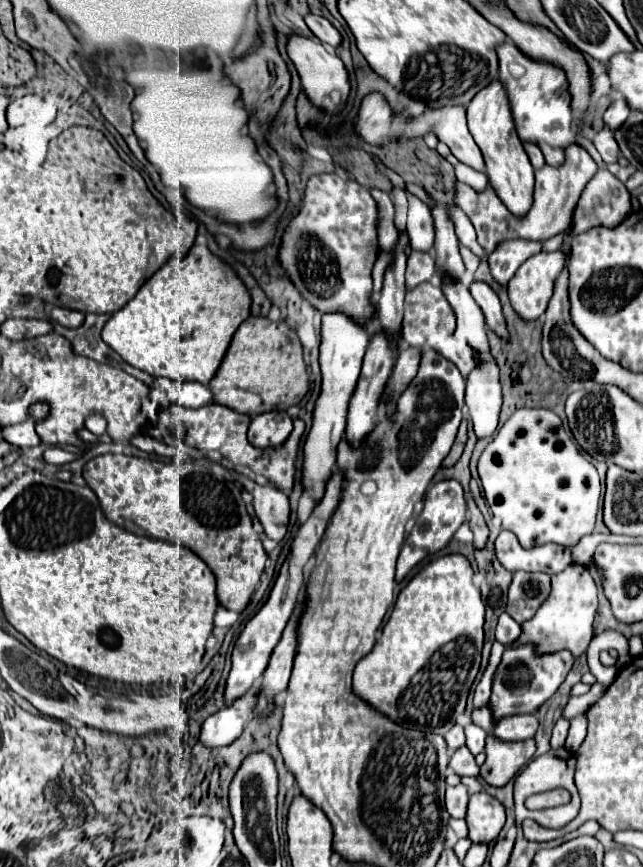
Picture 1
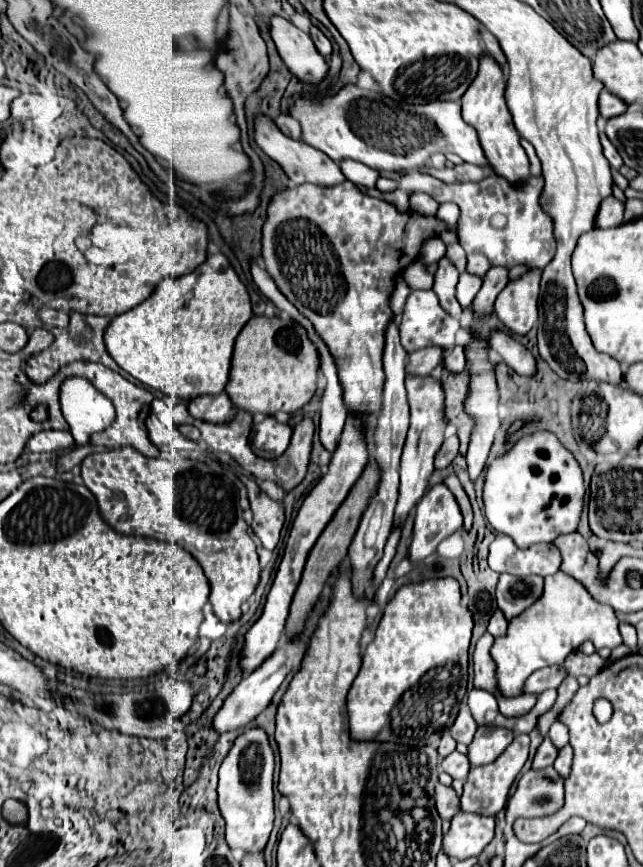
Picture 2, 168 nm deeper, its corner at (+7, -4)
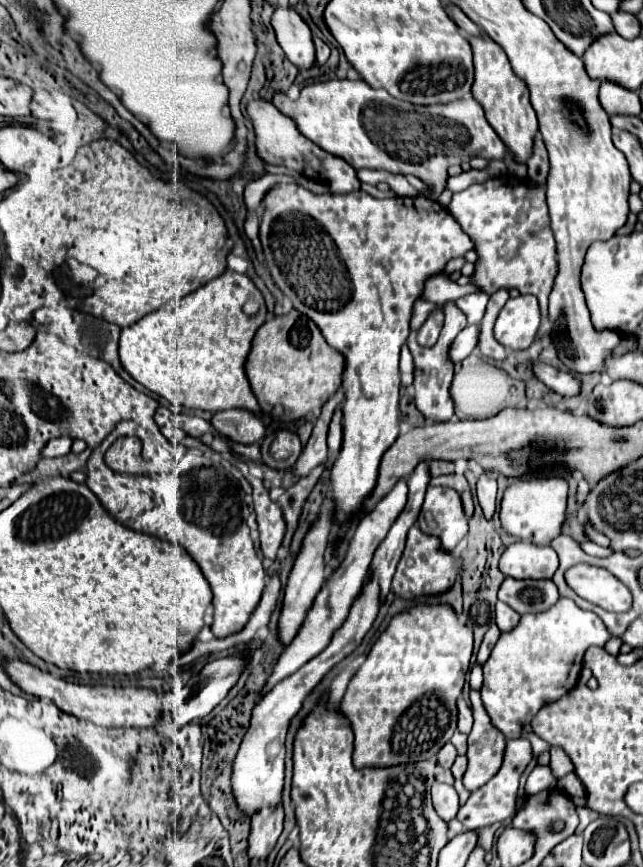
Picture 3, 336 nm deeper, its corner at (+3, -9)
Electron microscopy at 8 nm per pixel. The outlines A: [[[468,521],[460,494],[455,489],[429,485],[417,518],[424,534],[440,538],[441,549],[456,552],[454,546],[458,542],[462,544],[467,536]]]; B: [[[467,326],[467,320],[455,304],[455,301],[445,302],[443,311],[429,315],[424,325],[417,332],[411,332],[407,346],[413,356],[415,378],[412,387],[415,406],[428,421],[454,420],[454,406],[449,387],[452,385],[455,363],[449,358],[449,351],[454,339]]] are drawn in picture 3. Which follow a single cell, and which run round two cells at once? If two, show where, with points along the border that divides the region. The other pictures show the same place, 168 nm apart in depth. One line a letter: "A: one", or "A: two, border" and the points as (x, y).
A: one
B: two, border (443, 311), (443, 325), (432, 346), (421, 345), (416, 340), (417, 331)

